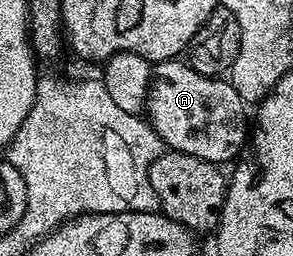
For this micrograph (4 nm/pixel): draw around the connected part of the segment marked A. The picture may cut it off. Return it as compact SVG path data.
M179 60L156 63L152 82L149 83L147 112L155 112L157 123L155 118L147 118L147 122L156 134L161 128L163 136L167 132L165 128L171 128L168 149L199 156L208 162L232 163L247 146L245 110L247 104L232 81L208 78Z

